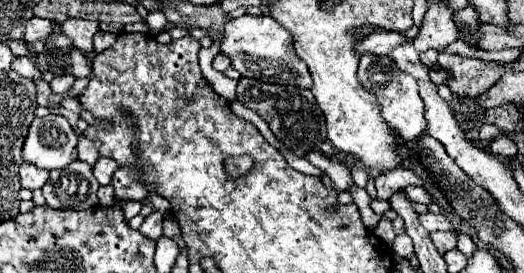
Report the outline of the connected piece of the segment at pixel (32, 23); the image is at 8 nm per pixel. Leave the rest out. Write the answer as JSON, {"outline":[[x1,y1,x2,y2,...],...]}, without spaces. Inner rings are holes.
{"outline":[[32,17,30,21,26,21,24,41,26,41,26,43,34,43,34,41,38,41,38,39,48,37,48,33,50,33,50,23,52,23,52,21,38,19,38,17]]}

